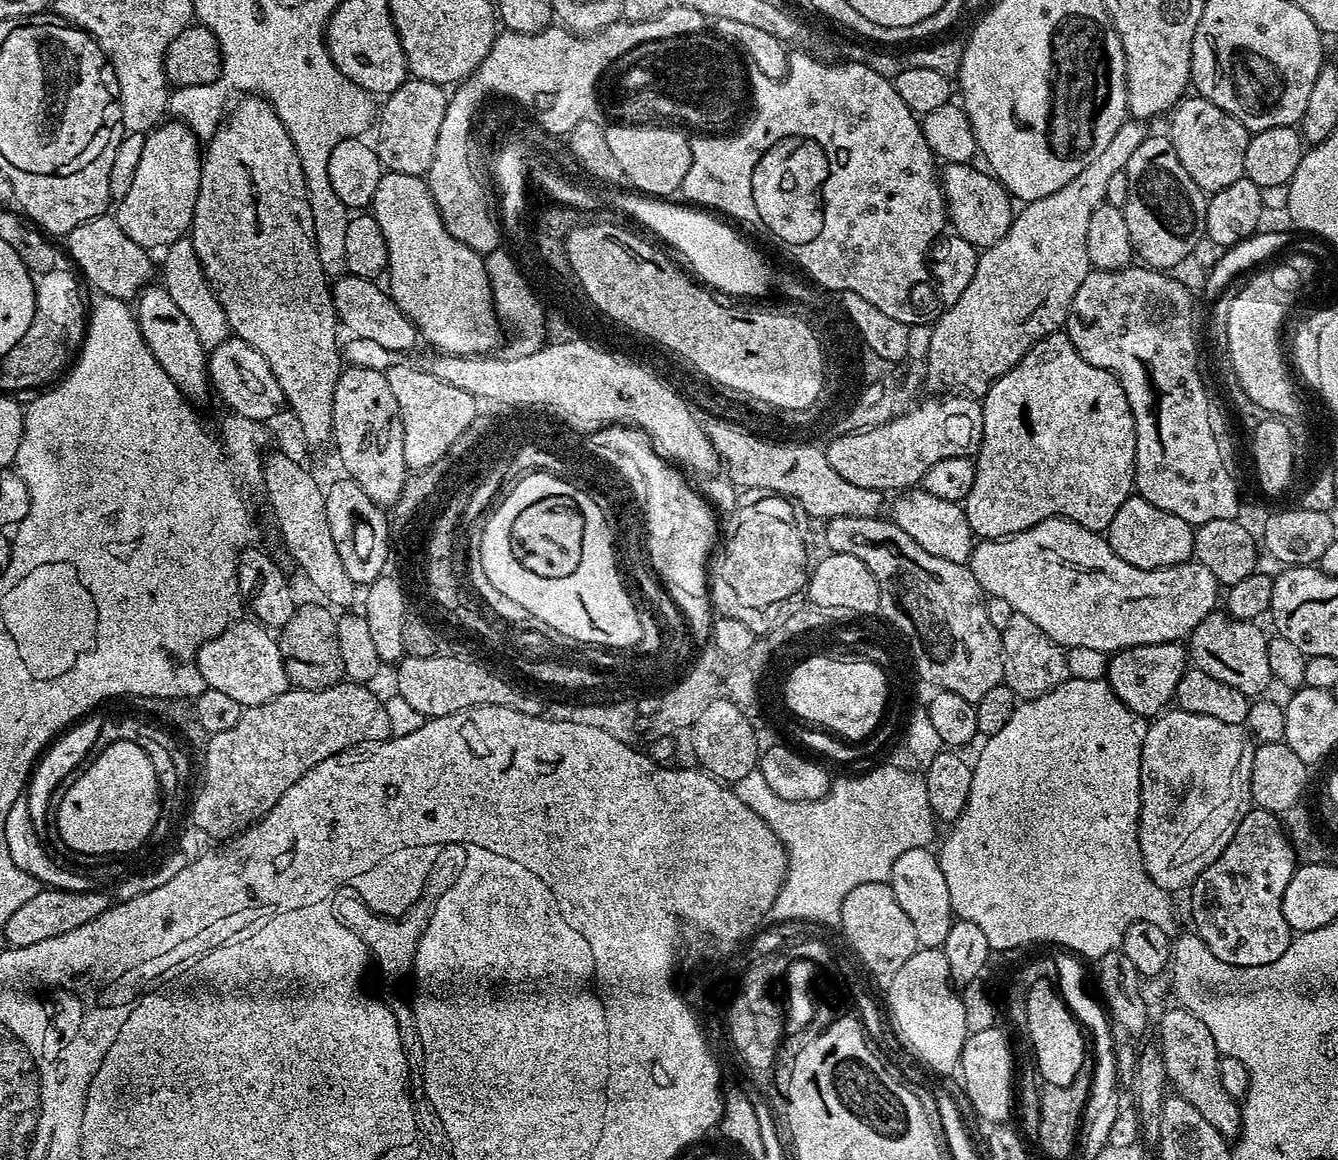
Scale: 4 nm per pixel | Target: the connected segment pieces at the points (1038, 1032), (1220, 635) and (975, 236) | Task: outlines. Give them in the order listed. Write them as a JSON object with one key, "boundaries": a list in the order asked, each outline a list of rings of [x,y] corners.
{"boundaries":[[[[1051,980],[1034,982],[1025,998],[1025,1006],[1028,1019],[1026,1036],[1032,1039],[1032,1052],[1036,1055],[1034,1063],[1041,1081],[1063,1088],[1070,1086],[1070,1082],[1074,1082],[1074,1074],[1078,1074],[1082,1067],[1086,1053],[1086,1036],[1080,1021],[1064,1004],[1057,985]]],[[[1220,610],[1213,612],[1191,634],[1191,663],[1206,674],[1214,674],[1214,678],[1222,678],[1226,686],[1234,686],[1234,690],[1242,690],[1242,694],[1249,698],[1267,693],[1268,686],[1273,681],[1270,674],[1270,661],[1266,655],[1269,637],[1264,636],[1260,626],[1259,623],[1251,620],[1234,620]]],[[[945,163],[938,179],[944,189],[946,216],[950,221],[951,231],[966,238],[966,242],[970,242],[977,250],[983,250],[994,246],[994,242],[998,242],[998,238],[1002,238],[1010,230],[1014,200],[995,176],[972,167],[971,163]]]]}

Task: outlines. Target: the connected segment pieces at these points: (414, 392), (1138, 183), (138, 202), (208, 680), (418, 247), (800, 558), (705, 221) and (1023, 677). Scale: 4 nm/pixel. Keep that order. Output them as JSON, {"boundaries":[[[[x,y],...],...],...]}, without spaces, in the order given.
{"boundaries":[[[[393,362],[384,372],[384,377],[386,382],[390,382],[390,390],[398,401],[398,414],[402,414],[404,453],[410,470],[428,464],[444,448],[450,450],[477,416],[476,397],[466,394],[466,390],[458,390],[458,386],[450,386],[450,382],[441,382],[439,378],[434,378],[434,374],[426,374],[419,366],[412,365],[411,368],[408,364]]],[[[1145,135],[1142,146],[1130,154],[1126,169],[1130,190],[1124,203],[1126,230],[1130,230],[1133,253],[1145,265],[1157,270],[1171,270],[1194,250],[1202,237],[1202,221],[1206,194],[1186,174],[1182,162],[1174,154],[1167,135]]],[[[177,120],[161,123],[145,137],[133,185],[114,210],[122,232],[145,250],[168,248],[191,229],[203,164],[198,144],[199,137]]],[[[241,618],[222,635],[206,641],[196,651],[196,665],[207,687],[230,694],[244,709],[270,702],[290,687],[279,639],[252,618]]],[[[385,171],[378,182],[378,190],[374,190],[370,212],[376,217],[378,226],[382,226],[382,238],[386,238],[386,291],[398,310],[410,318],[417,333],[423,339],[425,336],[437,352],[448,352],[452,356],[483,356],[491,353],[495,349],[492,347],[500,340],[502,324],[496,315],[496,305],[492,302],[485,257],[448,233],[427,183],[418,176]]],[[[746,502],[746,510],[738,514],[736,524],[736,536],[732,540],[722,538],[724,553],[710,564],[710,604],[720,616],[751,621],[752,612],[775,609],[805,587],[810,560],[808,564],[799,527],[790,530],[790,526],[782,522],[772,522],[770,516],[764,516],[762,522],[762,512],[754,510],[753,504],[750,510],[750,502]]],[[[628,192],[614,193],[610,200],[611,205],[672,246],[705,285],[713,289],[721,288],[724,292],[733,292],[736,296],[760,296],[771,286],[772,272],[768,269],[767,262],[735,232],[737,229],[731,223],[694,206],[674,204],[676,202],[672,200]]],[[[1012,615],[1000,633],[1000,641],[1004,651],[1003,683],[1008,684],[1018,698],[1041,696],[1070,679],[1065,649],[1053,642],[1040,627],[1034,626],[1030,618]]]]}

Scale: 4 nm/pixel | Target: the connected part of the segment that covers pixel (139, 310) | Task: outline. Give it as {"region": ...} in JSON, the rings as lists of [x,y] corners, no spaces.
{"region":[[[149,283],[141,288],[139,296],[134,301],[134,315],[140,333],[148,349],[154,354],[154,358],[178,390],[181,391],[185,400],[193,405],[200,403],[210,396],[210,381],[208,378],[209,353],[203,341],[200,340],[198,331],[191,325],[190,318],[184,315],[178,308],[175,299],[163,283]]]}

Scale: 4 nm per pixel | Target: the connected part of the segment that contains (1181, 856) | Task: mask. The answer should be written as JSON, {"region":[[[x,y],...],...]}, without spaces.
{"region":[[[1165,710],[1149,723],[1142,742],[1140,763],[1140,849],[1146,874],[1159,888],[1176,894],[1179,888],[1191,889],[1192,883],[1226,850],[1238,822],[1253,807],[1250,770],[1254,762],[1254,740],[1247,727],[1218,722],[1206,714]]]}

